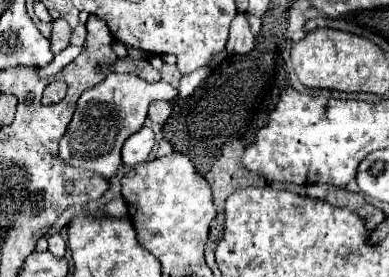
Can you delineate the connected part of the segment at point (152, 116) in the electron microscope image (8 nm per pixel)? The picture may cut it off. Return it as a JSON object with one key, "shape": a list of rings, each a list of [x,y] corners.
{"shape":[[[157,100],[149,107],[148,118],[156,123],[166,123],[172,112],[171,104],[168,101]]]}

